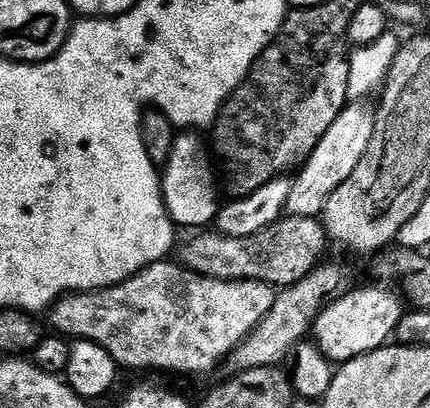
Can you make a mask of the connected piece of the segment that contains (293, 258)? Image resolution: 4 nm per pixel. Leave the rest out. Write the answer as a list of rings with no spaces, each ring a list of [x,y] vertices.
[[[288,216],[274,230],[256,239],[224,236],[215,230],[204,230],[184,248],[184,260],[197,276],[220,280],[259,280],[283,290],[306,279],[312,262],[321,257],[323,223],[317,217]]]

